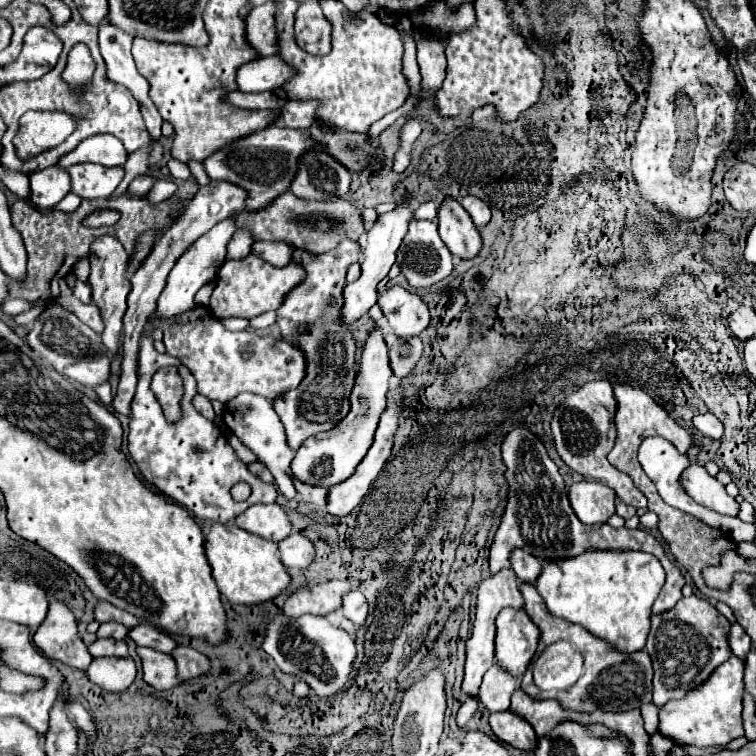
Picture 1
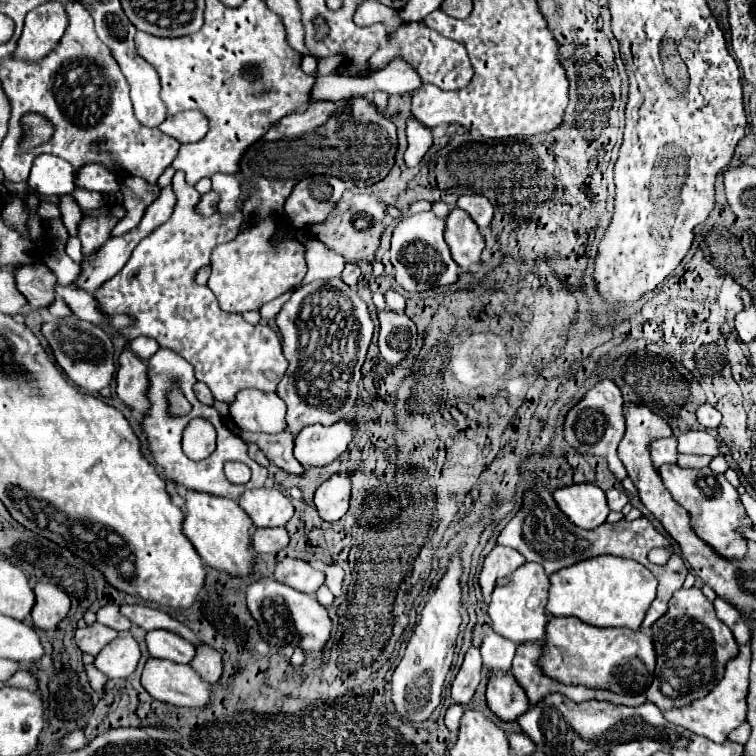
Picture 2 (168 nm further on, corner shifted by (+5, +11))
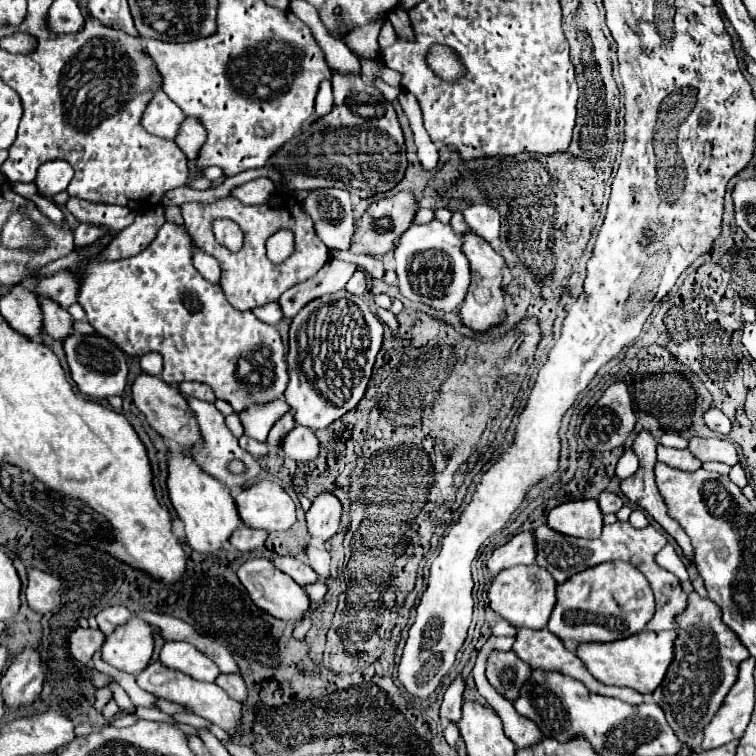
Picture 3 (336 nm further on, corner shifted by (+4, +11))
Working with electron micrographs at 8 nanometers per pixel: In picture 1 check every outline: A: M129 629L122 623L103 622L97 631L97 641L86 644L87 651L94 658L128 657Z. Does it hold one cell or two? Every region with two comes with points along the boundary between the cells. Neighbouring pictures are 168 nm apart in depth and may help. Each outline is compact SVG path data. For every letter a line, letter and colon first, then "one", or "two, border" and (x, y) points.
A: two, border (97, 638), (109, 637), (126, 640)

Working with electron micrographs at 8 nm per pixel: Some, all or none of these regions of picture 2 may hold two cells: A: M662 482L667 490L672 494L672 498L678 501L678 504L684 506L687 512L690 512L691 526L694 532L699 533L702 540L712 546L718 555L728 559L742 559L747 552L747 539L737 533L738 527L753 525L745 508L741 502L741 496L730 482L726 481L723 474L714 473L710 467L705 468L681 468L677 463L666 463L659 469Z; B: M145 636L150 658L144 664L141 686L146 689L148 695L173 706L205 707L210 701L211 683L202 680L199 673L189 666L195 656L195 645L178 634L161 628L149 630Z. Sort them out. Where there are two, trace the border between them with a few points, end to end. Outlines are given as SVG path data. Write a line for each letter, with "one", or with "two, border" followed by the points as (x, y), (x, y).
A: one
B: two, border (150, 657), (171, 659), (188, 664)

